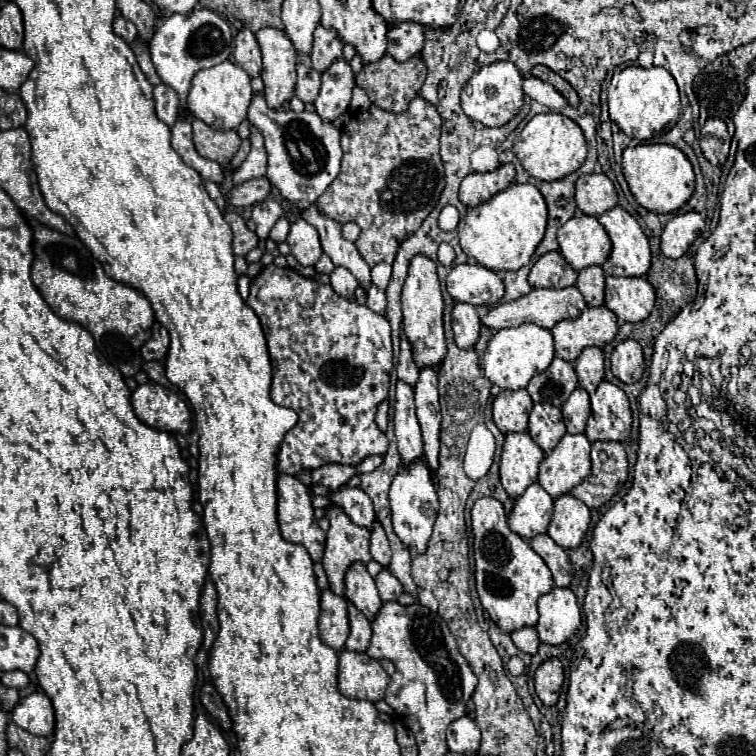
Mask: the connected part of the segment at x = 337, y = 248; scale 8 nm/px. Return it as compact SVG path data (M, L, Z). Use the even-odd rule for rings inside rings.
M316 203L302 211L302 219L318 229L322 249L332 259L332 263L346 267L358 279L358 283L364 289L368 289L370 287L370 267L360 257L356 245L342 237L342 225L338 221L330 219L328 215L322 215L322 211L318 211Z

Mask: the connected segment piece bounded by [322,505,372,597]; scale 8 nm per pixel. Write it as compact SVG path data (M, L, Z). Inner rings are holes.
M332 505L326 507L326 517L330 521L326 551L324 551L324 571L330 581L330 591L344 597L344 577L354 563L370 563L370 531L354 525L348 515Z

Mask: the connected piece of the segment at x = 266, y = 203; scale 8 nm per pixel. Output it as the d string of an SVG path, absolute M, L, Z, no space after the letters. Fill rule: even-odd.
M264 199L262 203L256 203L254 205L254 211L252 211L252 221L256 223L256 235L266 239L272 225L282 217L282 207L278 201L274 199Z

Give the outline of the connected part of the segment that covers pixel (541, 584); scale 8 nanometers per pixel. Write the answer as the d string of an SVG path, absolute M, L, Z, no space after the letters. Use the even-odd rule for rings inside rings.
M482 497L474 503L474 507L472 507L472 533L474 533L474 561L476 561L476 591L478 591L482 607L488 611L492 621L506 633L536 625L536 621L538 621L536 601L540 595L548 593L554 587L552 573L546 567L546 563L542 561L542 557L532 551L532 547L526 539L522 539L510 531L508 523L506 523L504 507L496 499Z

